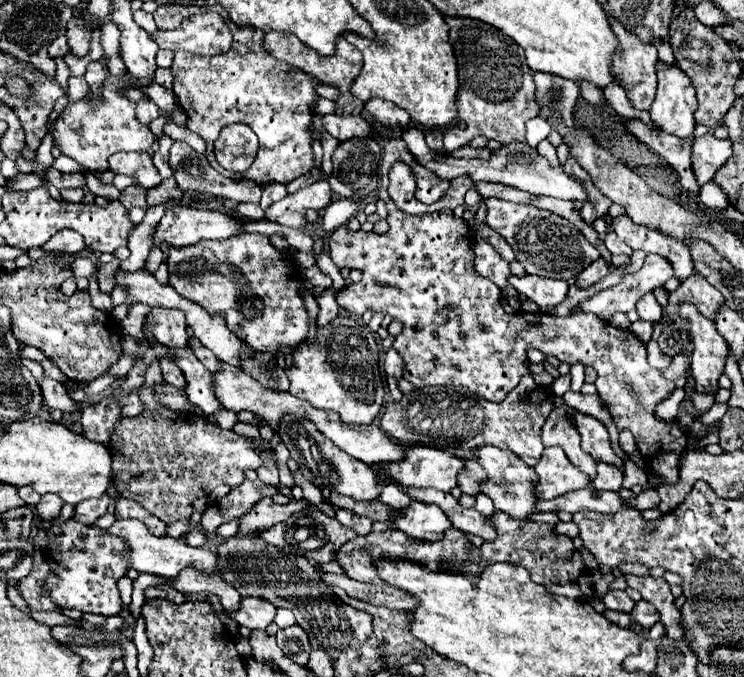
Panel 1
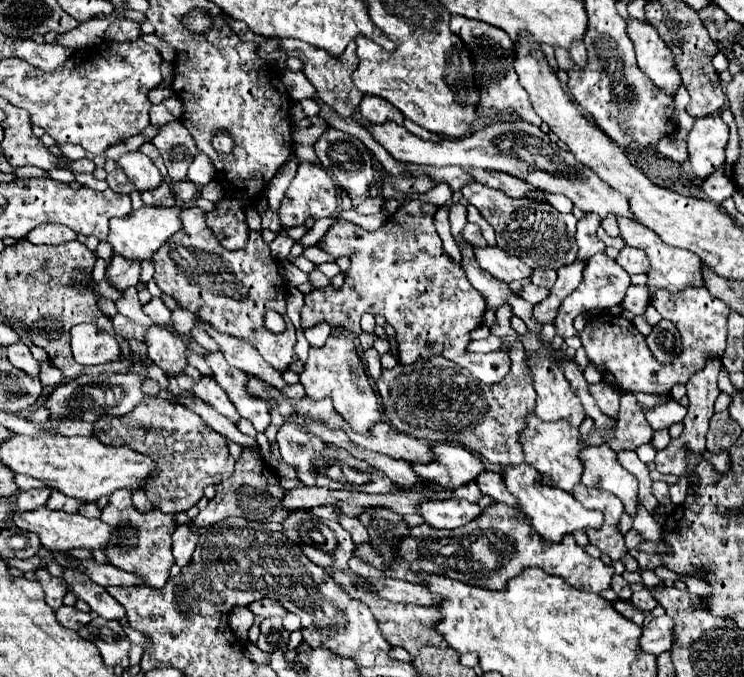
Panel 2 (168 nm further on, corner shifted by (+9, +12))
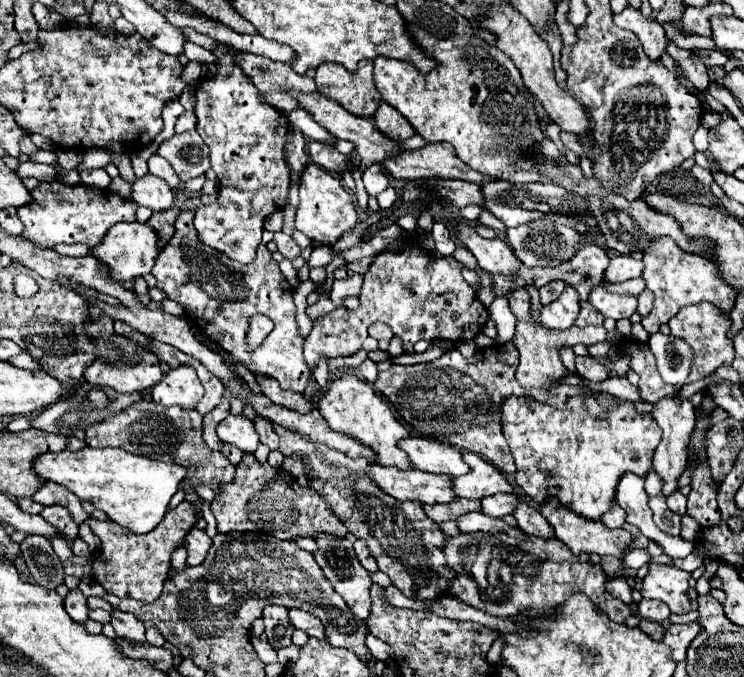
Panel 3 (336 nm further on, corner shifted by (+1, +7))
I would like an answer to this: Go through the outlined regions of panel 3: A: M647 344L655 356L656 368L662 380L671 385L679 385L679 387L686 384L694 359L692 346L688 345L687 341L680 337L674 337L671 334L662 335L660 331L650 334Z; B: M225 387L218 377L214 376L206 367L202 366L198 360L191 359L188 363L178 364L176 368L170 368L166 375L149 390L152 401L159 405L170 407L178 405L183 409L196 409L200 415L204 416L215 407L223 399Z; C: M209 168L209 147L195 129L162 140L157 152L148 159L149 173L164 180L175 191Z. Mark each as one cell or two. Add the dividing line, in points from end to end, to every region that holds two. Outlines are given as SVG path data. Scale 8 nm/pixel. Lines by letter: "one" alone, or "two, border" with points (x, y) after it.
A: one
B: two, border (188, 362), (195, 370), (204, 391), (194, 405), (195, 408)
C: two, border (156, 152), (173, 169), (182, 184)

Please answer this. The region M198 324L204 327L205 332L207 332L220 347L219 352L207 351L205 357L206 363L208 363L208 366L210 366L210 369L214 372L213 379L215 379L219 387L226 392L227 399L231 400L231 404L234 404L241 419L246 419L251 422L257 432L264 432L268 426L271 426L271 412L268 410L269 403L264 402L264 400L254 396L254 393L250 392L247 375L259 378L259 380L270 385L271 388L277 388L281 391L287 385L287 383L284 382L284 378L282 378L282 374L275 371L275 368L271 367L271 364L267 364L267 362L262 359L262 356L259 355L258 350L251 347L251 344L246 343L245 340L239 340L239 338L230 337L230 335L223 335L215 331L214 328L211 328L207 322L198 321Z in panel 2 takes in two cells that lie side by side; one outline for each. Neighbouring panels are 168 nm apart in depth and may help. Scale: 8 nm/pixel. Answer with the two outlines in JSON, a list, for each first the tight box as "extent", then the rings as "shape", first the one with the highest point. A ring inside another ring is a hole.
[{"extent":[198,321,287,391],"shape":[[[198,321],[198,324],[203,326],[205,332],[219,344],[220,351],[230,367],[259,378],[271,388],[277,388],[280,391],[287,385],[282,374],[275,371],[271,364],[267,364],[259,355],[258,350],[251,347],[251,344],[246,343],[245,340],[230,337],[230,335],[223,335],[211,328],[207,322]]]},{"extent":[205,351,271,433],"shape":[[[207,351],[205,361],[214,372],[213,379],[226,392],[227,399],[234,404],[241,419],[251,422],[254,429],[261,433],[271,426],[269,403],[250,392],[245,372],[230,367],[221,351]]]}]

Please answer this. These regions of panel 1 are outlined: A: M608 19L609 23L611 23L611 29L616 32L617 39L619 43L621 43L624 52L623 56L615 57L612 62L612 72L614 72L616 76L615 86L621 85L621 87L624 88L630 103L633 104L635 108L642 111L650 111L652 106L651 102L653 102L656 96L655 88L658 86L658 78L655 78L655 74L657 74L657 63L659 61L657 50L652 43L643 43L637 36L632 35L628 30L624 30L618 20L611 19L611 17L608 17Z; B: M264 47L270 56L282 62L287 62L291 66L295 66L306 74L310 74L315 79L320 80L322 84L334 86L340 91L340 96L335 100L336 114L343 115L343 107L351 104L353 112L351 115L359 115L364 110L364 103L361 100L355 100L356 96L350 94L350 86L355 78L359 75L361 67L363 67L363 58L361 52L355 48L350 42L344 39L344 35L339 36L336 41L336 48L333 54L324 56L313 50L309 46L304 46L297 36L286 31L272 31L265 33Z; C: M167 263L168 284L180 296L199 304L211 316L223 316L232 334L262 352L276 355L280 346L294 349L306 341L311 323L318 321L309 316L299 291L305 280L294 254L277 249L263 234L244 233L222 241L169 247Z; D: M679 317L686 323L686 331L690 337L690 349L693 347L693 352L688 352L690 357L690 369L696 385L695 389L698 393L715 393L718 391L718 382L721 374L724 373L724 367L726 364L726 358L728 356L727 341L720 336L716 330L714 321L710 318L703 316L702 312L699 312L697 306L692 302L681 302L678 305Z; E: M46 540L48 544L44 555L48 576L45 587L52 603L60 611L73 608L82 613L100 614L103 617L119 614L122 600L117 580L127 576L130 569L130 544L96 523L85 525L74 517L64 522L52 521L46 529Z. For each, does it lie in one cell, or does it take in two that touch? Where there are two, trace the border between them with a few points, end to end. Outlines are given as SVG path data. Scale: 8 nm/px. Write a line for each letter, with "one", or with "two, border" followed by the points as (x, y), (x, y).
A: one
B: one
C: one
D: one
E: one

